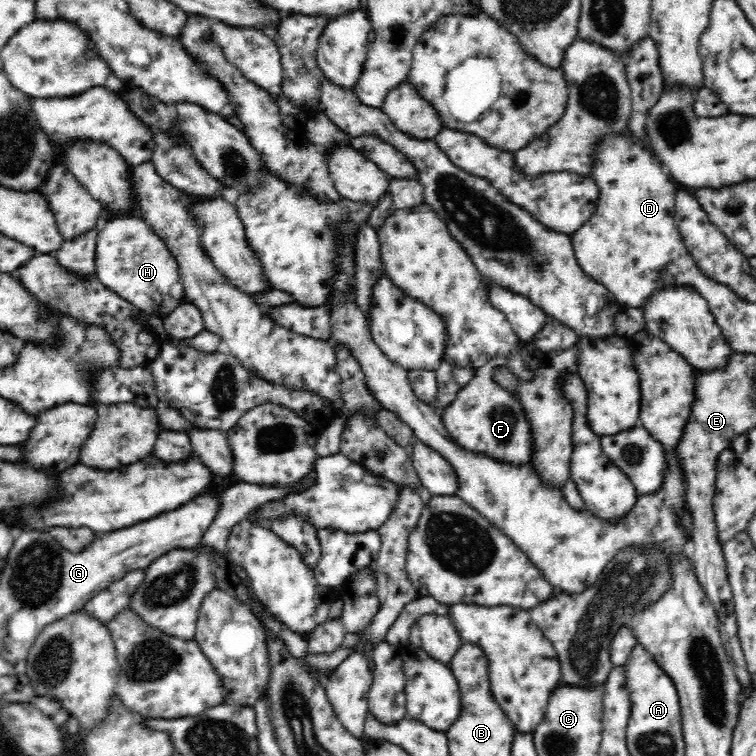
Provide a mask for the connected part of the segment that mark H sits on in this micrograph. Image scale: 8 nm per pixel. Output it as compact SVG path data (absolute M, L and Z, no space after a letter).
M134 212L130 216L116 216L106 219L96 234L94 262L95 276L104 287L148 314L164 318L172 310L175 310L186 297L182 281L180 281L178 263L172 257L172 252L168 251L164 240L152 231L148 222Z

